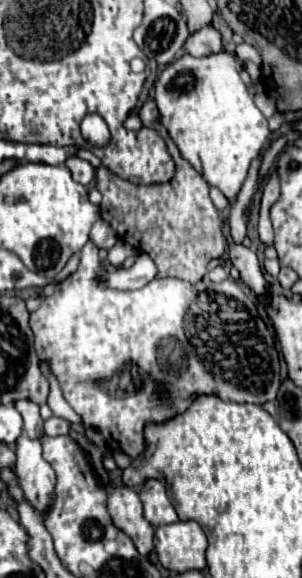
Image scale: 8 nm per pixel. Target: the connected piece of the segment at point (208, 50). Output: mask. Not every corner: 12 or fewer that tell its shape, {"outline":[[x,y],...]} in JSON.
{"outline":[[212,24],[188,36],[190,56],[224,52],[222,32]]}

